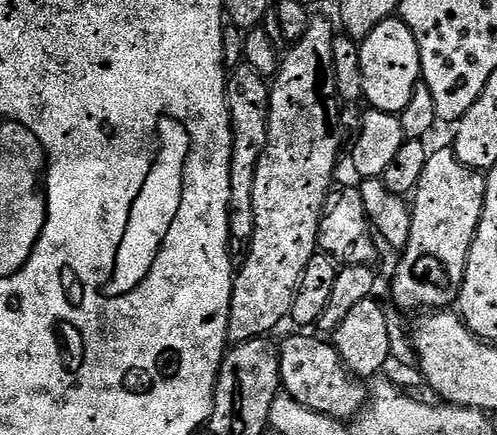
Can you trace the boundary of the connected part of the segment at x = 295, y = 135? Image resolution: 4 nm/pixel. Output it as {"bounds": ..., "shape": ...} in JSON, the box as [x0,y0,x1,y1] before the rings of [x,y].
{"bounds":[228,17,342,344],"shape":[[[313,17],[309,21],[306,32],[297,40],[287,47],[283,55],[278,73],[270,86],[270,104],[268,105],[268,139],[264,145],[262,156],[258,160],[258,172],[254,176],[254,232],[252,233],[251,242],[247,243],[248,259],[244,262],[244,267],[237,269],[234,274],[232,284],[232,303],[230,304],[230,316],[228,317],[228,340],[229,343],[239,344],[249,342],[255,338],[262,338],[271,335],[271,330],[279,324],[283,318],[287,319],[292,312],[294,296],[300,286],[302,276],[306,272],[306,264],[318,252],[318,243],[320,240],[320,218],[324,214],[324,202],[328,198],[328,191],[333,189],[332,173],[336,170],[336,161],[340,158],[341,127],[340,127],[340,110],[342,107],[341,99],[336,92],[336,74],[332,70],[332,61],[334,52],[332,51],[332,40],[334,31],[332,26],[324,18]]]}

